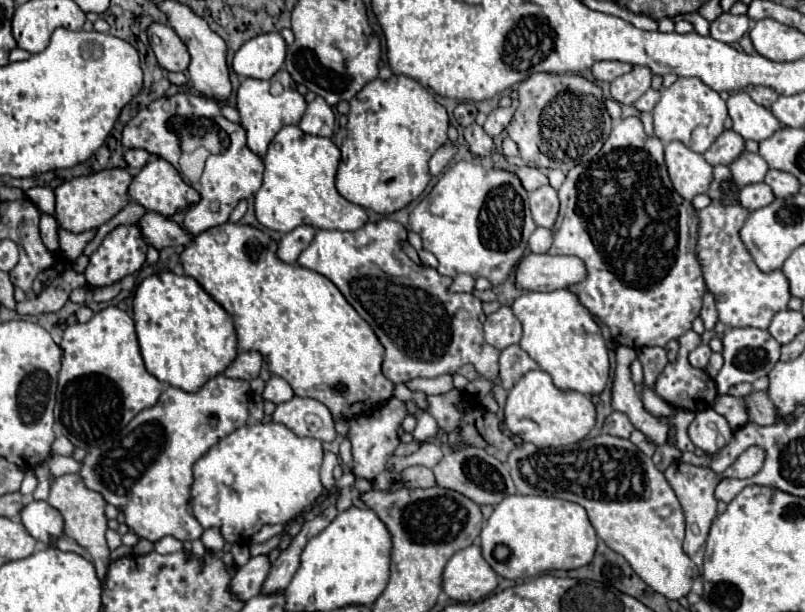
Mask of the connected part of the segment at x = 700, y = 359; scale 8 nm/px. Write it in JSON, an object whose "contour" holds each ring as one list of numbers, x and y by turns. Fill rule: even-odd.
{"contour":[[699,344,699,346,689,354,689,362,691,362,695,368,705,368,711,354,713,354,713,352,711,352,711,348,709,348,707,344]]}

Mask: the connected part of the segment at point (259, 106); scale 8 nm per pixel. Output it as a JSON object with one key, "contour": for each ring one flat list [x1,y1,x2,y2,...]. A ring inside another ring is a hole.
{"contour":[[279,70,273,78,269,80,257,80,257,78,247,78,241,82,239,90,237,90,237,110,241,116,241,124,247,130,247,144,249,148,263,156,267,152,269,142,273,140,273,136,287,124,297,124,303,114,305,114,307,102,305,98,297,92,297,84,291,78,291,74,287,74,287,70],[281,84,283,90,279,94,273,92,273,86]]}

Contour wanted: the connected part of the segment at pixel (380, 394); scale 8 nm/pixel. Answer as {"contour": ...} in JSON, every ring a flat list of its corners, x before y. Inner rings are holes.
{"contour":[[225,222,223,226,215,226,203,234,193,236,193,240,179,254,179,260,185,268,185,274,195,278,205,288,205,292,211,294,231,314,239,348,261,352,271,374,285,378,293,386,295,396,315,398,331,410,333,418,345,420,371,410,379,402,389,400,393,396,395,384,381,372,383,346,371,326,355,312,355,308,345,300,345,296,329,278,299,264,285,264,279,260,277,246,277,240,259,228]]}

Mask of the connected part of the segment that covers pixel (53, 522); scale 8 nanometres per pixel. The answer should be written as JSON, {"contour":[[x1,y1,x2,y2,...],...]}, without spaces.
{"contour":[[29,502,21,512,21,522,27,532,45,544,55,544,63,538,63,516,47,502]]}

